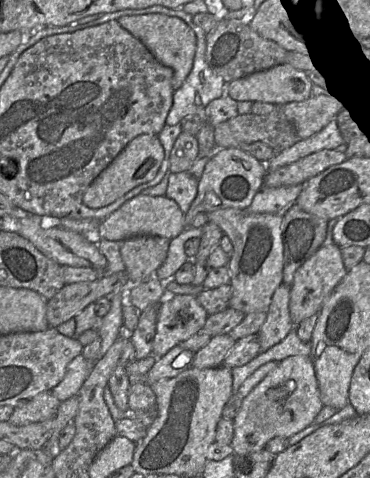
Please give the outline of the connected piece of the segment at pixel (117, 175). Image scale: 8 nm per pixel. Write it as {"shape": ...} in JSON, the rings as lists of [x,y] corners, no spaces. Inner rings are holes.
{"shape":[[[141,134],[135,137],[89,185],[84,192],[82,204],[98,209],[113,203],[133,188],[151,181],[163,159],[164,149],[157,135]]]}

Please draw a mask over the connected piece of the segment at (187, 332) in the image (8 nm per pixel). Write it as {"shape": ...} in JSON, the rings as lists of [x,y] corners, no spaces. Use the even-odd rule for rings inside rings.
{"shape":[[[167,296],[159,307],[152,353],[157,358],[164,356],[171,348],[201,330],[207,317],[207,311],[196,296]]]}

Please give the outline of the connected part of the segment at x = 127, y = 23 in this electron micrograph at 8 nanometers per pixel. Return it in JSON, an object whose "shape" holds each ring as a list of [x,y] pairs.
{"shape":[[[165,14],[126,15],[117,22],[132,36],[141,41],[162,65],[173,70],[172,87],[179,89],[190,74],[197,47],[197,39],[191,27],[182,19]]]}

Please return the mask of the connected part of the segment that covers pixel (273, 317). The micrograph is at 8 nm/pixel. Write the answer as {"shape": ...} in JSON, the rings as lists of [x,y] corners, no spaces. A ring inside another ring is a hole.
{"shape":[[[282,283],[274,292],[266,321],[259,332],[261,352],[281,342],[294,328],[290,315],[290,287]]]}

